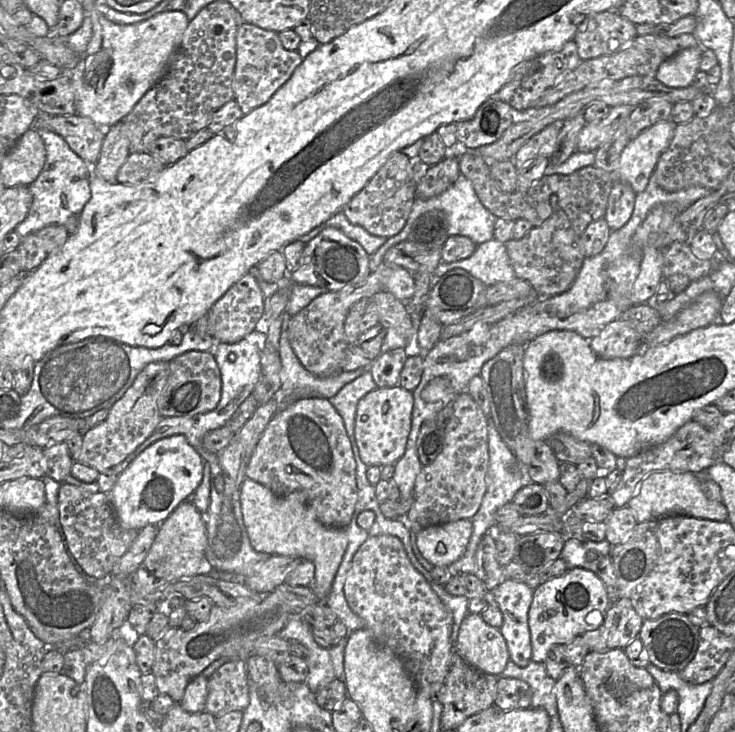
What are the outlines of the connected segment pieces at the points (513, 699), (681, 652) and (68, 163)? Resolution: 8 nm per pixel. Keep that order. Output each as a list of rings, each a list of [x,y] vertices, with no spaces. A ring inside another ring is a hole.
[[[500,678],[497,680],[494,705],[503,710],[527,709],[531,706],[532,690],[523,680]]]
[[[671,612],[655,620],[643,620],[638,638],[642,641],[651,664],[664,671],[680,672],[695,656],[699,628],[689,621],[687,615]]]
[[[36,129],[44,142],[46,161],[37,179],[29,185],[33,196],[26,218],[14,229],[24,238],[49,225],[65,225],[68,219],[80,214],[91,198],[91,166],[81,159],[58,134],[47,129]]]

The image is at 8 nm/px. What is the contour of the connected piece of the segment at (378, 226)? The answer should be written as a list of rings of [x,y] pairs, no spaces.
[[[400,151],[394,152],[369,182],[342,208],[345,217],[354,225],[375,236],[391,238],[405,226],[416,199],[414,160]]]

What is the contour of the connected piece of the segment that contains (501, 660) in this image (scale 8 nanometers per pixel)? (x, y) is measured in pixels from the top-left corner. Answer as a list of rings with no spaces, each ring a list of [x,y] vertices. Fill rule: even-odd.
[[[468,613],[463,619],[455,651],[472,667],[492,675],[502,673],[510,660],[499,629],[488,625],[480,614]]]

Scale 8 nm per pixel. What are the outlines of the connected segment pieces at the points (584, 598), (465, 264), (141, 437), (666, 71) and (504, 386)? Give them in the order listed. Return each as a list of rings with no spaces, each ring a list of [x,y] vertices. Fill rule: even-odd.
[[[576,567],[569,569],[562,576],[542,583],[533,591],[533,600],[528,612],[532,645],[531,661],[544,663],[553,646],[567,644],[575,637],[594,630],[594,625],[586,622],[587,615],[599,611],[605,617],[609,606],[604,584],[592,571]]]
[[[494,238],[477,245],[474,253],[466,259],[451,263],[440,261],[435,270],[435,278],[456,268],[466,270],[487,287],[517,278],[505,243]]]
[[[152,362],[145,366],[125,394],[109,408],[107,418],[84,433],[80,453],[74,462],[93,467],[101,473],[122,462],[141,445],[163,418],[159,412],[158,400],[169,374],[169,362]]]
[[[703,47],[686,48],[660,64],[655,78],[671,88],[691,85],[702,57]]]
[[[511,344],[501,350],[482,367],[483,380],[490,402],[491,419],[502,438],[517,459],[527,468],[534,483],[544,485],[559,480],[560,462],[547,441],[534,440],[529,434],[529,412],[526,398],[524,355],[526,344]]]

